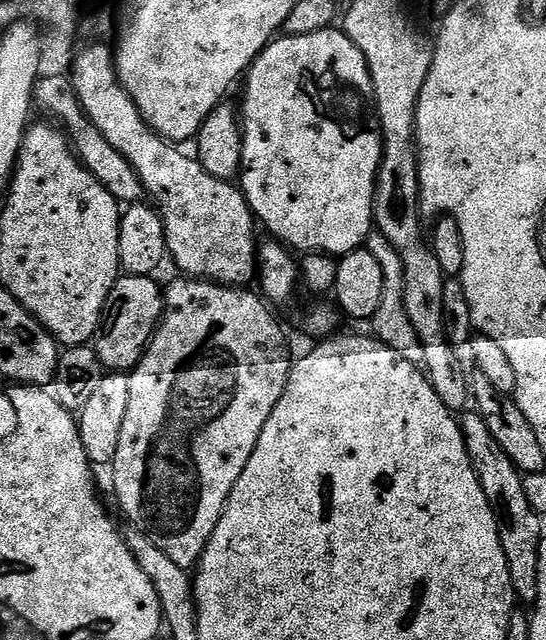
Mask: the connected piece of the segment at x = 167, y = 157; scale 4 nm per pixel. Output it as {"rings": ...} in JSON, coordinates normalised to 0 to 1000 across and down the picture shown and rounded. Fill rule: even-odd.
{"rings":[[[163,66],[156,77],[152,73],[134,91],[130,108],[134,127],[134,145],[145,153],[152,166],[156,181],[233,247],[233,253],[255,272],[260,295],[269,302],[271,311],[278,314],[289,331],[295,333],[295,345],[302,350],[302,384],[313,406],[319,406],[333,419],[337,430],[346,434],[366,434],[386,438],[394,444],[418,444],[421,447],[454,445],[454,438],[473,430],[474,414],[471,409],[471,391],[474,373],[463,364],[467,356],[467,339],[449,314],[440,292],[418,281],[403,281],[379,266],[372,266],[366,250],[352,242],[337,244],[322,223],[300,219],[297,213],[278,206],[269,191],[255,178],[247,159],[233,147],[233,141],[222,133],[214,120],[214,102],[211,98],[211,81],[192,66]]]}

